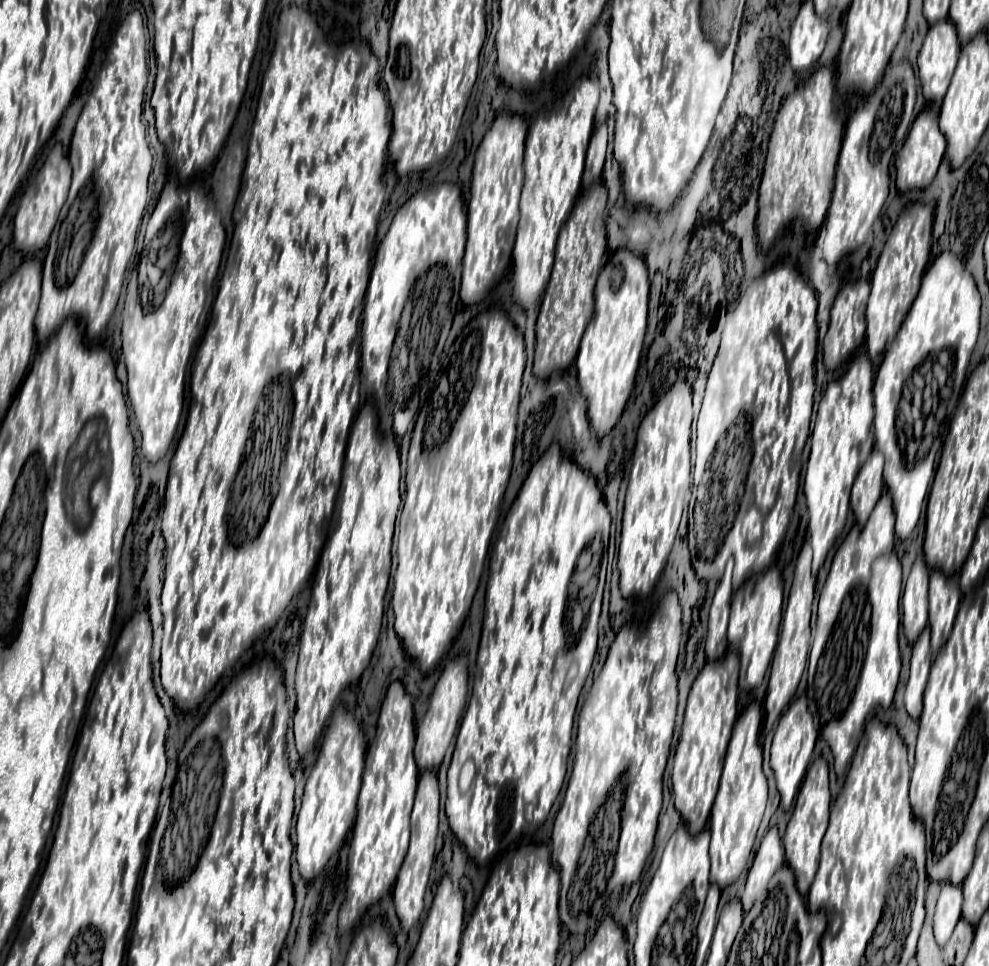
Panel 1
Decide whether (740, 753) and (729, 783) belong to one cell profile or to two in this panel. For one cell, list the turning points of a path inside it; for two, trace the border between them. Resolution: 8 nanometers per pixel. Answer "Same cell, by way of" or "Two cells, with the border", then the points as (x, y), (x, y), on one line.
Same cell, by way of (732, 767)

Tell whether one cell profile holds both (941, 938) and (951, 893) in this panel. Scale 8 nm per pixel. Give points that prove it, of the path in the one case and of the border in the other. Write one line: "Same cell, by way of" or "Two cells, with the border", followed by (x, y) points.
Same cell, by way of (948, 916)

